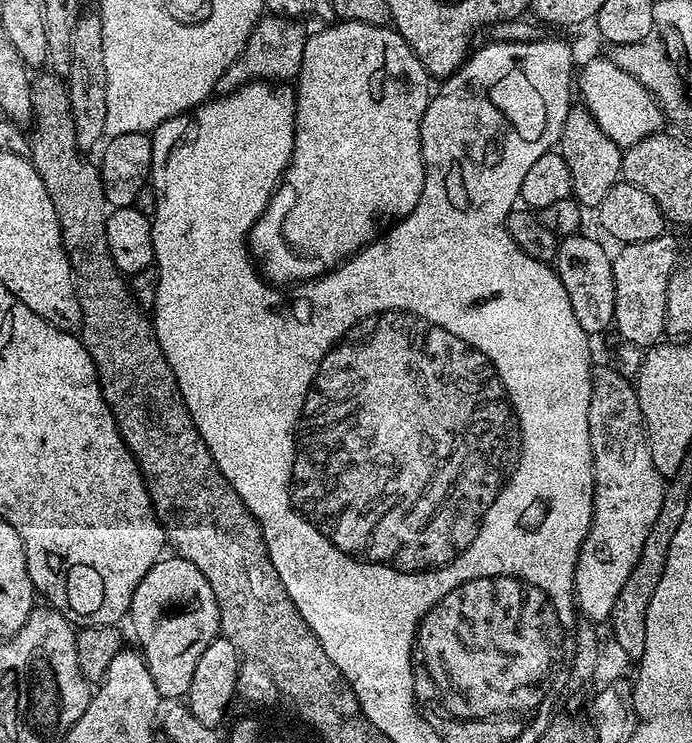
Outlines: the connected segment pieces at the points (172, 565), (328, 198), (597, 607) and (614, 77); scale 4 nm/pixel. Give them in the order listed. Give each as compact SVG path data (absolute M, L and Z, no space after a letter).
M175 554L169 556L169 560L157 560L146 578L138 582L138 590L134 590L134 598L128 607L128 616L132 620L138 651L150 670L150 678L154 678L160 697L184 698L190 690L190 678L194 678L198 658L202 658L206 646L221 635L220 615L206 574L202 574L194 562L186 562Z
M340 20L321 28L324 28L321 32L316 32L313 36L311 33L304 41L300 75L295 77L294 80L296 129L294 130L294 142L292 143L292 157L283 175L290 176L294 188L298 192L296 208L290 214L288 222L286 222L286 236L288 236L290 244L294 246L294 252L296 252L294 286L303 285L309 280L318 280L327 272L332 272L339 264L349 260L355 252L372 243L389 226L395 224L398 220L403 220L404 217L410 214L410 210L414 210L414 206L418 206L418 198L422 194L422 186L424 185L424 159L420 153L420 127L430 99L428 71L425 70L422 62L410 50L408 43L391 26L381 26L378 30L368 30L368 24L362 28L362 22L356 22L356 26L354 26L354 21L350 20L350 30L344 30L344 28L348 28L348 20Z
M608 366L593 367L590 411L587 415L587 432L590 434L592 465L594 466L595 496L590 530L579 552L575 570L576 602L579 613L595 624L611 619L614 603L618 600L627 578L634 570L638 557L646 544L650 528L661 513L662 498L665 497L666 480L658 474L657 467L650 458L647 436L644 432L644 419L635 385L619 369Z
M600 56L588 61L578 74L578 92L582 94L583 105L595 121L621 148L636 145L642 138L650 137L663 129L665 113L644 86L607 57Z

